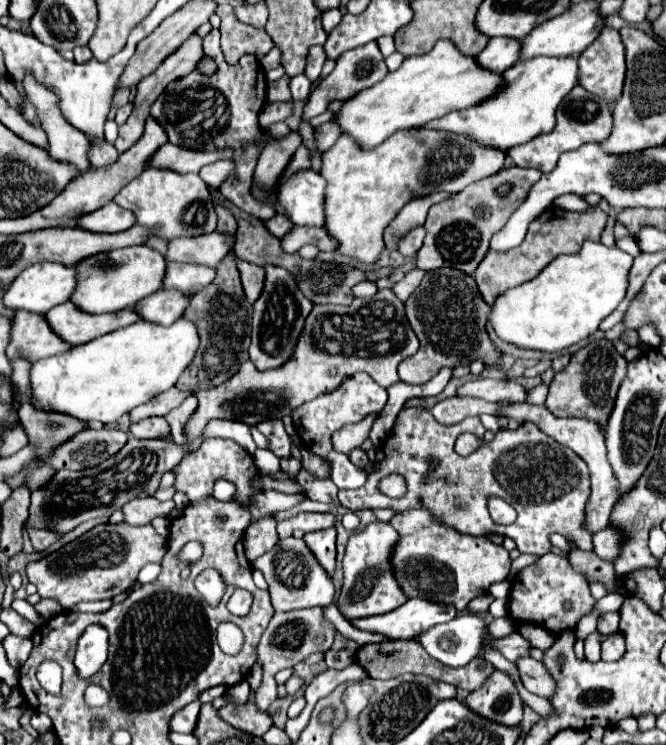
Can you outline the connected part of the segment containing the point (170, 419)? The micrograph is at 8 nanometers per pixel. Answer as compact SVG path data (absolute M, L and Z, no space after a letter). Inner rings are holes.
M188 396L178 408L174 408L170 414L166 414L166 422L170 424L170 436L174 438L174 442L178 446L186 444L186 422L192 418L192 414L196 412L196 406L198 406L198 400L196 396Z

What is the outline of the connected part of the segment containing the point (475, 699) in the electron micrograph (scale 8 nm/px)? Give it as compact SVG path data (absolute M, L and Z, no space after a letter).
M494 670L482 688L470 692L466 704L476 714L506 726L518 726L522 720L524 704L516 690L516 684L508 674L500 670Z

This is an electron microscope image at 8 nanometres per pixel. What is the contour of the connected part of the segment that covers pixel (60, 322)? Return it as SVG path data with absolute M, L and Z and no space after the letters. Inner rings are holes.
M74 302L54 306L50 312L46 312L46 318L52 330L72 346L86 344L98 336L104 336L140 320L140 316L136 316L132 308L118 310L112 314L88 314L80 310Z

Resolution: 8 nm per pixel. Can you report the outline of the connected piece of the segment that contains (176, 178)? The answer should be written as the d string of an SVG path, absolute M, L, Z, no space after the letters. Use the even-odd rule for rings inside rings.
M148 168L128 186L124 186L116 194L114 202L130 208L136 214L136 222L146 228L156 228L160 224L160 232L156 232L160 238L172 240L176 236L198 236L216 230L216 212L210 202L210 192L198 174L176 174L174 170L166 168Z

